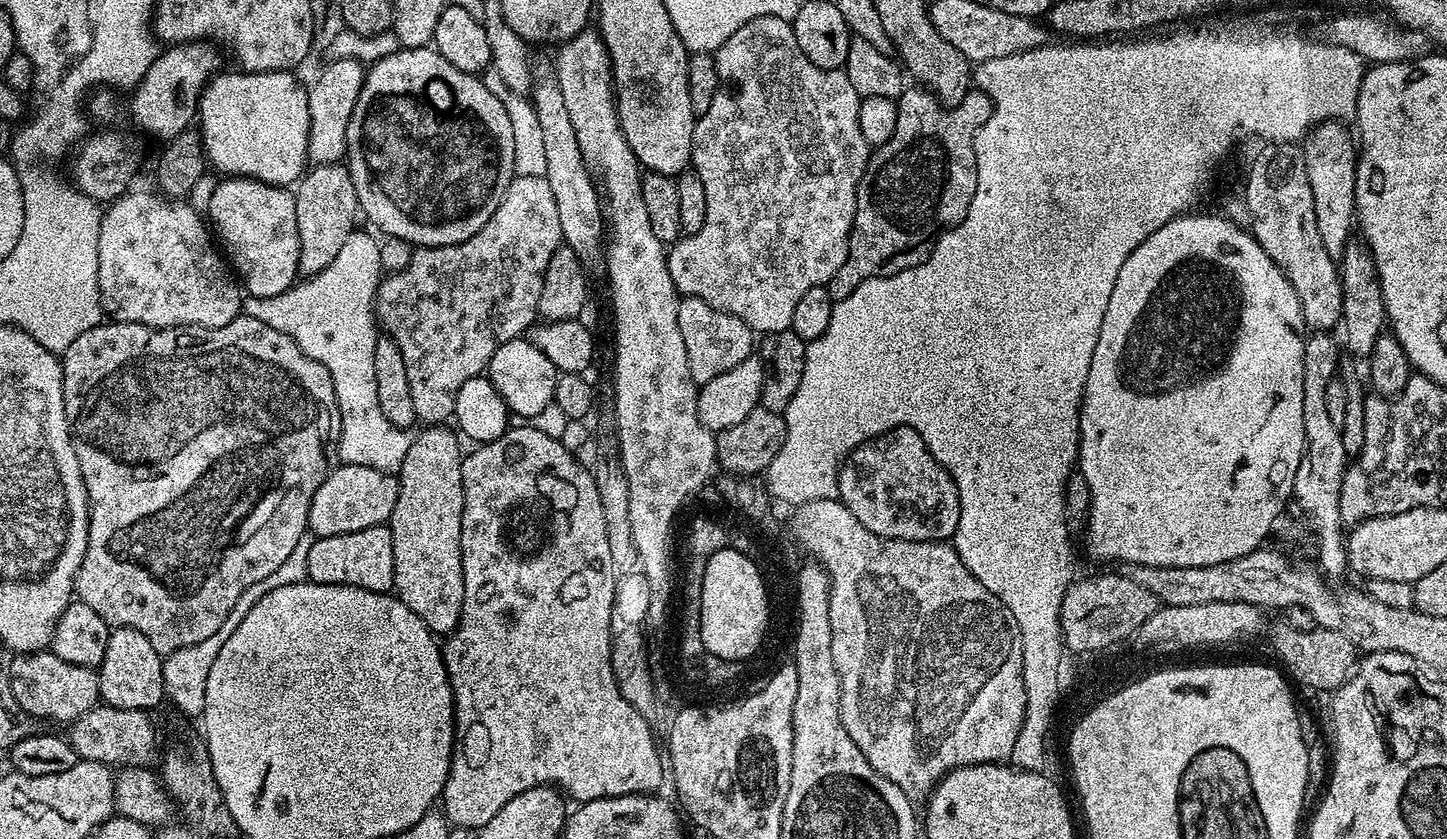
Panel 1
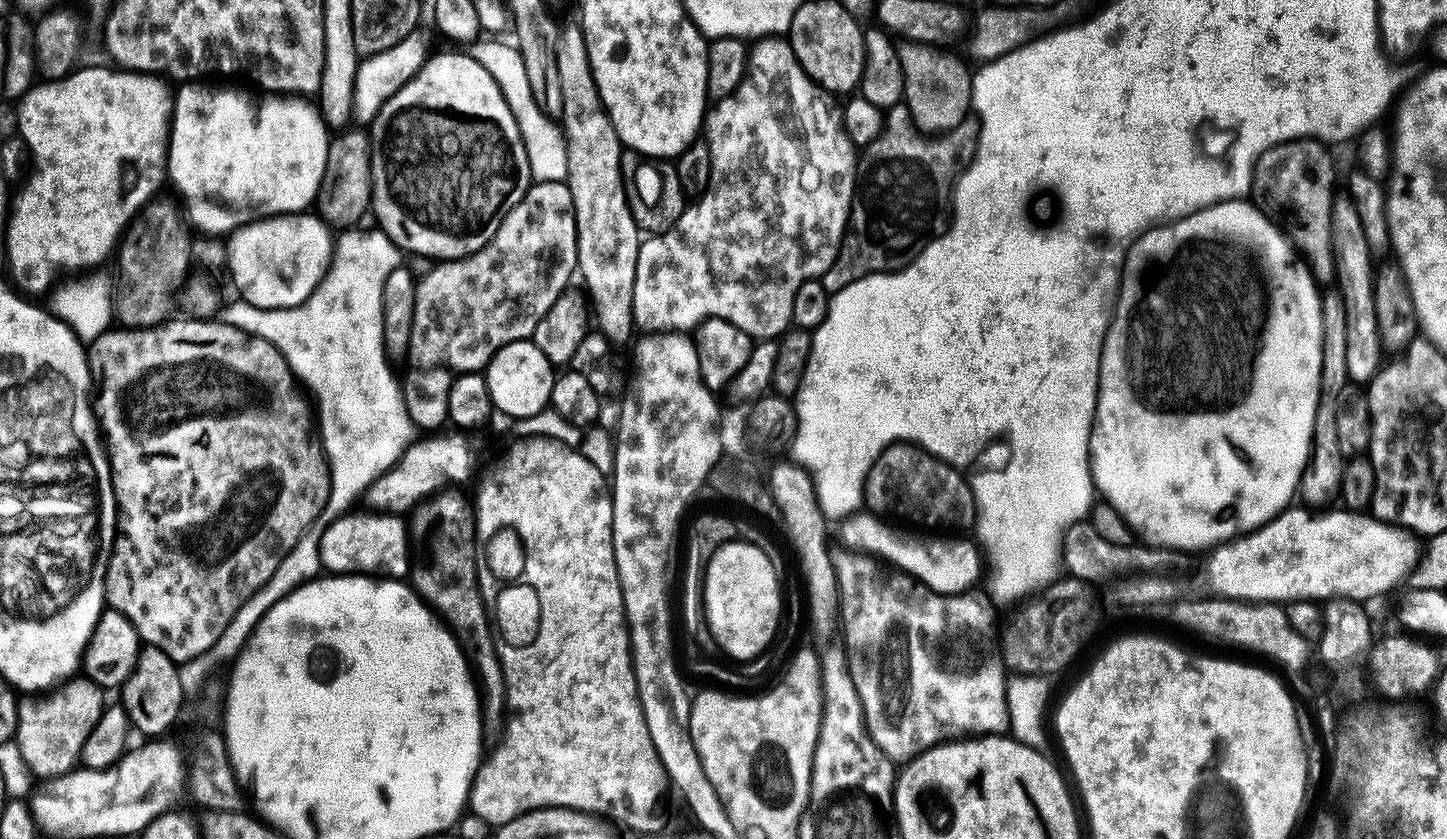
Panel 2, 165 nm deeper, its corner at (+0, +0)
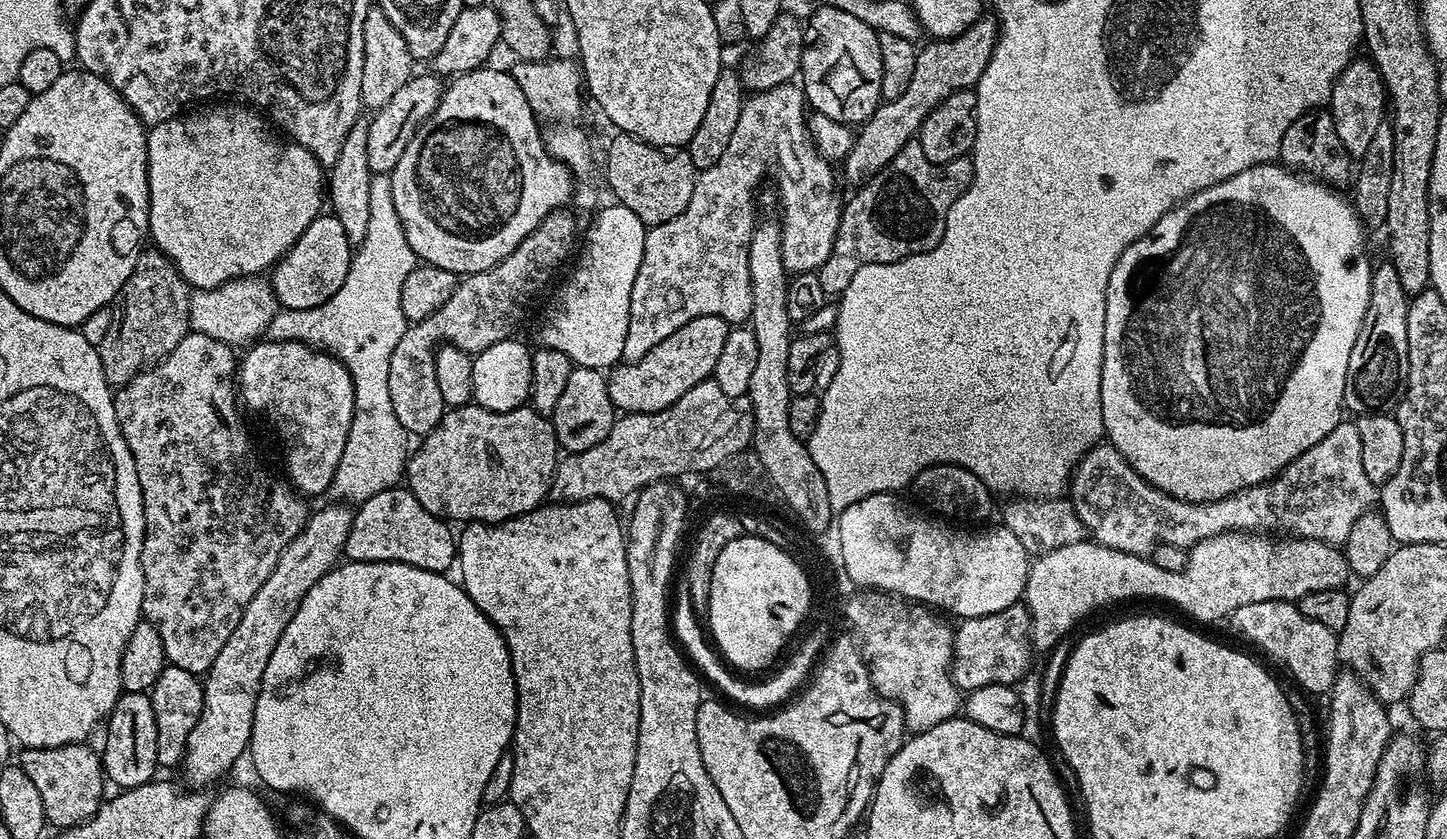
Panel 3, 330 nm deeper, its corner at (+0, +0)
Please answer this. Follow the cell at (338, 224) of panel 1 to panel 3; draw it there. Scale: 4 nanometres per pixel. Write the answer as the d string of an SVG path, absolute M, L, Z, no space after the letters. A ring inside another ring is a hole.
M414 74L394 93L394 98L386 102L386 106L375 109L373 120L367 121L368 141L366 142L366 154L368 155L368 166L373 174L391 173L393 166L402 158L402 150L412 140L412 135L417 132L421 124L431 116L438 106L442 84L435 75L420 76Z

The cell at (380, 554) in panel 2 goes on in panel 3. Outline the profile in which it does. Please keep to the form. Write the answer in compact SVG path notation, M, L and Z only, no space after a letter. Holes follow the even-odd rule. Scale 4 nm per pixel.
M407 487L387 488L374 494L355 509L350 534L346 538L344 556L349 561L402 562L410 566L418 566L422 570L447 573L448 567L451 564L453 567L458 560L458 540L454 532L452 536L452 532L447 526L449 527L441 517L430 514L430 510L426 510L426 506L422 506L422 502L418 502L418 498L414 498L414 494L409 492Z

